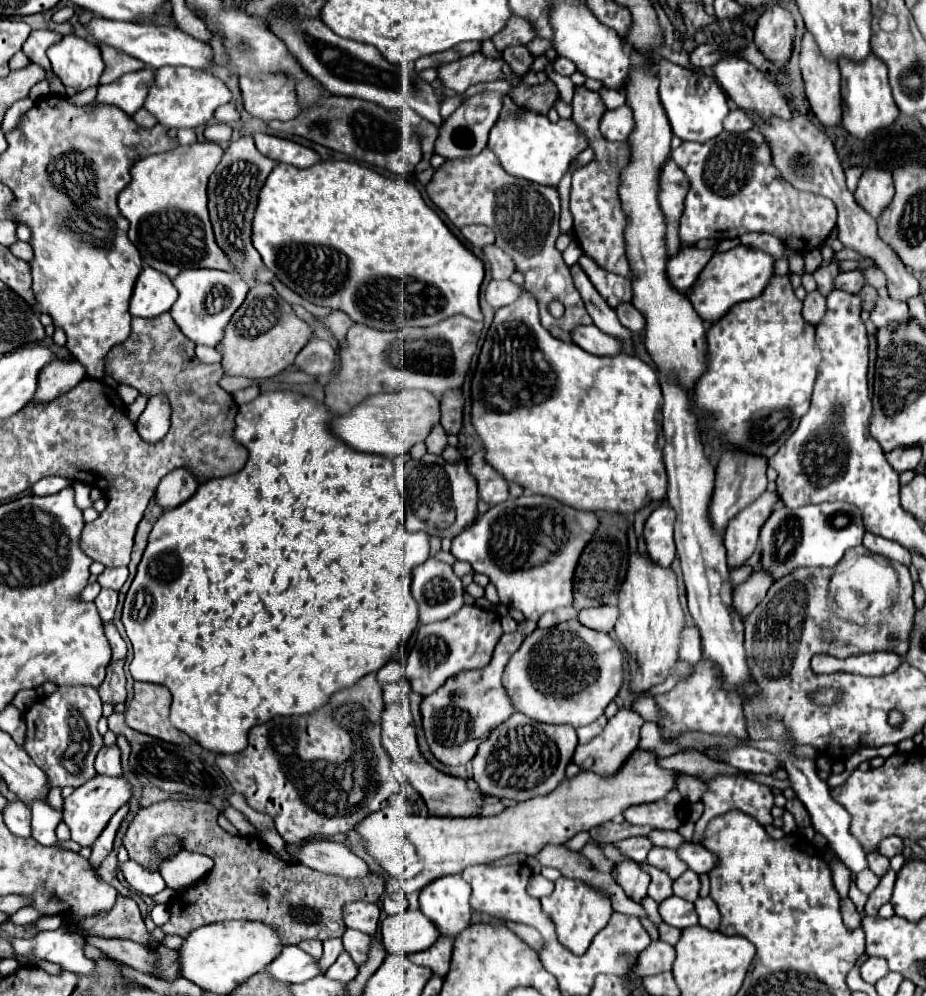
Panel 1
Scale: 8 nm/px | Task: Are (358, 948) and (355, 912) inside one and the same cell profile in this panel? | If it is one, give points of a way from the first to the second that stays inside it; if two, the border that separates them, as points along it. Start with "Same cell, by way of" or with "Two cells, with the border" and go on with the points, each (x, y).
Two cells, with the border (347, 928), (362, 931), (362, 933), (366, 933), (366, 935), (371, 936)

